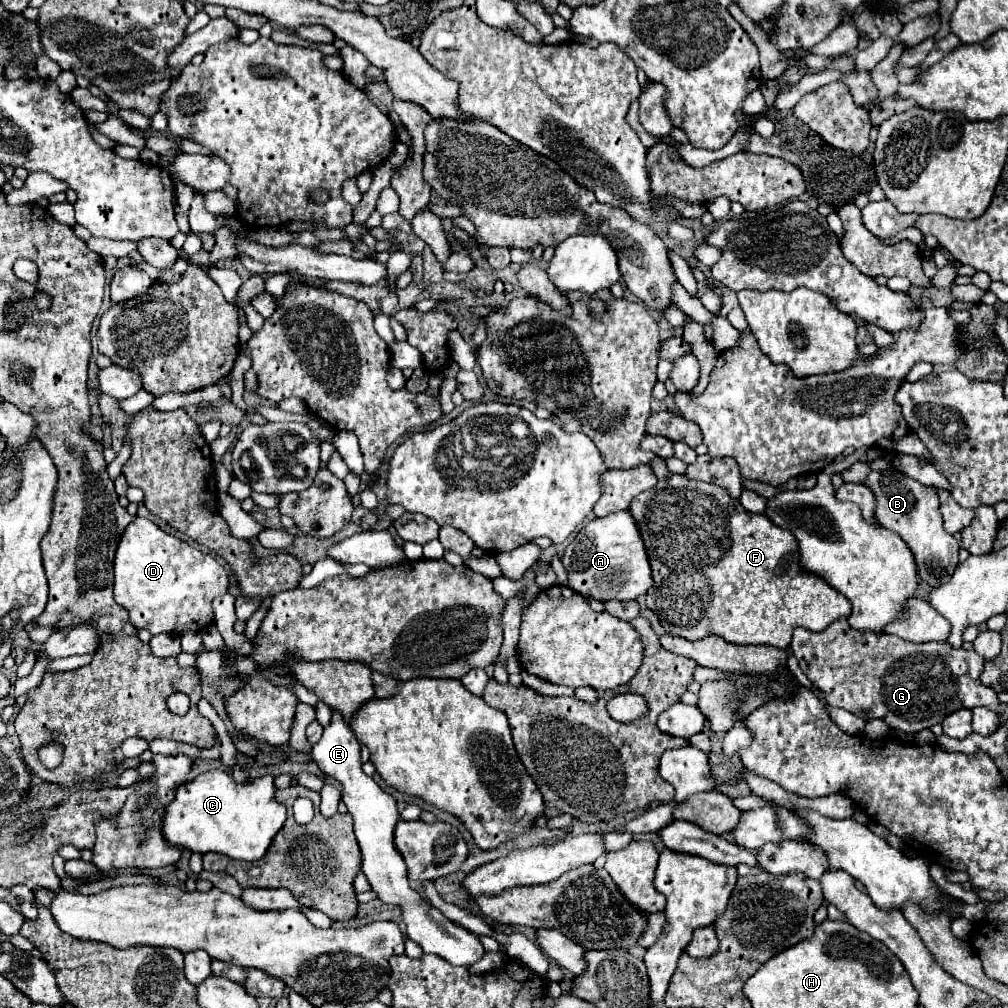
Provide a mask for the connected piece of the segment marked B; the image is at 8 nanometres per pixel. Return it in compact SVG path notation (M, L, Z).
M890 468L882 472L870 472L868 486L872 486L872 492L876 494L876 520L880 526L896 532L912 550L918 574L924 582L928 582L932 588L940 586L944 578L950 578L952 572L958 566L958 540L948 534L942 526L942 514L938 506L938 496L934 488L924 486L916 482L914 478Z

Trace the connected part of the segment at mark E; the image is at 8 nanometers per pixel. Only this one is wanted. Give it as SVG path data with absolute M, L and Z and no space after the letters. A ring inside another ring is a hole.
M332 710L332 720L324 728L324 734L318 744L312 748L312 760L320 766L320 770L342 782L342 800L348 808L348 814L354 818L354 834L358 846L362 850L362 872L366 874L372 890L380 900L390 902L402 910L402 918L406 922L406 934L414 940L426 954L436 954L448 960L454 966L472 966L484 956L484 946L476 934L462 928L460 924L448 920L438 908L426 902L416 890L408 888L406 864L394 844L394 828L400 818L398 802L394 796L384 792L370 776L366 776L360 768L360 744L356 736L350 732L350 726L342 718L340 712Z

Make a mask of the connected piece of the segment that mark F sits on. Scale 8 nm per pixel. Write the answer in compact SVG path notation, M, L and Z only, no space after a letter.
M654 458L650 462L650 466L654 468L654 474L658 478L656 488L642 492L640 496L636 496L636 500L632 500L630 512L634 516L634 520L638 522L640 534L644 538L646 550L648 550L648 558L652 564L652 576L654 576L654 586L646 592L646 606L660 618L660 624L664 626L664 630L672 636L680 636L686 640L700 640L706 636L720 636L732 644L768 644L774 648L788 648L790 640L792 640L792 632L796 628L806 628L806 630L824 630L828 624L832 624L834 620L840 618L848 618L850 616L850 602L838 592L834 590L828 582L824 582L820 576L806 572L800 568L800 548L798 548L798 540L794 538L794 534L786 528L776 526L772 520L768 520L768 516L758 516L748 512L738 500L734 500L724 488L716 486L716 484L706 484L706 482L698 482L698 480L690 480L686 476L680 474L672 474L668 472L666 464L662 458Z

